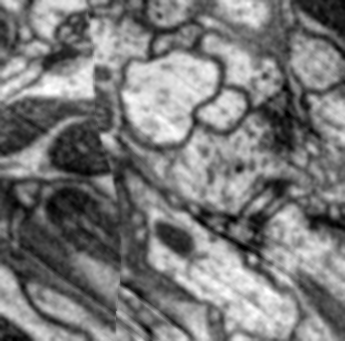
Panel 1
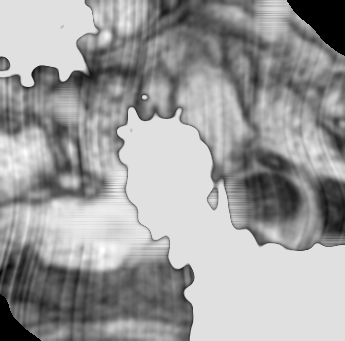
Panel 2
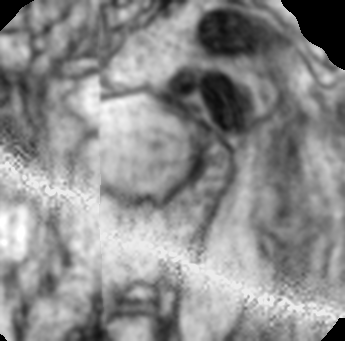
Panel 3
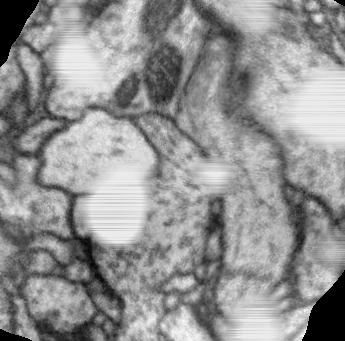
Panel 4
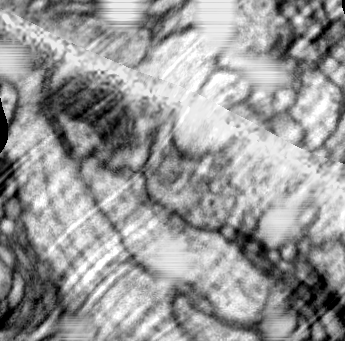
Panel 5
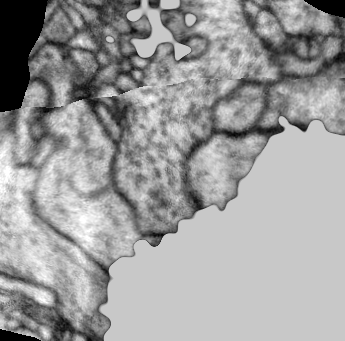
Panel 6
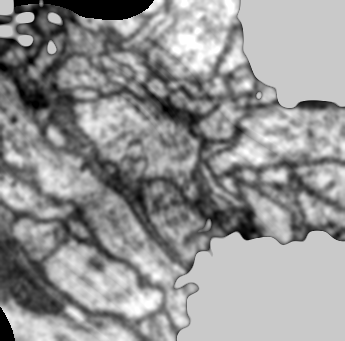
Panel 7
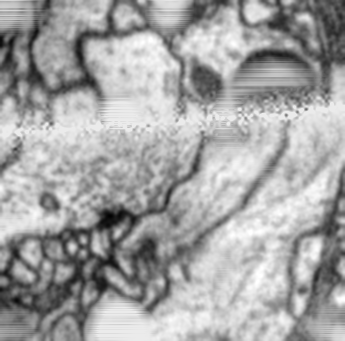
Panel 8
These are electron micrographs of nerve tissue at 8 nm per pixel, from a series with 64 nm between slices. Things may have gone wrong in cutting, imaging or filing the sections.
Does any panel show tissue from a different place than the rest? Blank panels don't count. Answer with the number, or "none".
7

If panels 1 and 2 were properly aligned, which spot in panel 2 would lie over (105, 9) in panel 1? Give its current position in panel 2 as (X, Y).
(311, 111)

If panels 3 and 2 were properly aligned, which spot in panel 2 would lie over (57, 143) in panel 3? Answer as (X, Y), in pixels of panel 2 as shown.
(166, 37)

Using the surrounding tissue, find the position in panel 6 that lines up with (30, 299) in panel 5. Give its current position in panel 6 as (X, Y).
(16, 306)

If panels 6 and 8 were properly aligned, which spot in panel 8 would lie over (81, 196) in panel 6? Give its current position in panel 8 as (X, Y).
(175, 227)

